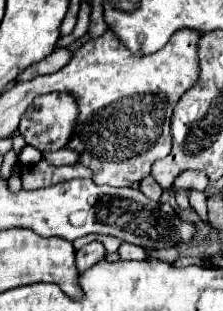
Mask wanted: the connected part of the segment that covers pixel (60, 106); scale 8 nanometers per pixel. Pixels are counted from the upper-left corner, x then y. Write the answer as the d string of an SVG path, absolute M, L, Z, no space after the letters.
M51 92L33 100L33 104L23 114L19 132L23 134L25 142L37 148L39 152L55 152L71 142L71 136L77 126L77 116L79 116L79 106L75 96L69 96L67 92Z

